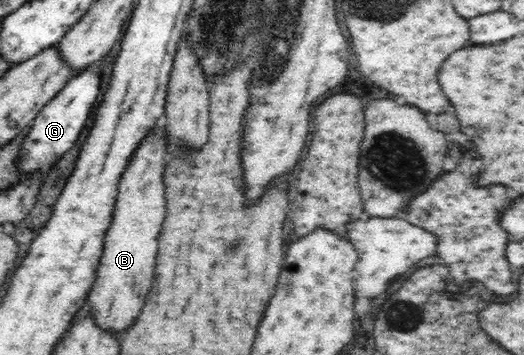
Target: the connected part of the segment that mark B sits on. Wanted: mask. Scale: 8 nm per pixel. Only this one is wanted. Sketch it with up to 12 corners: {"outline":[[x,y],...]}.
{"outline":[[155,127],[122,179],[95,282],[101,328],[141,314],[165,220]]}

